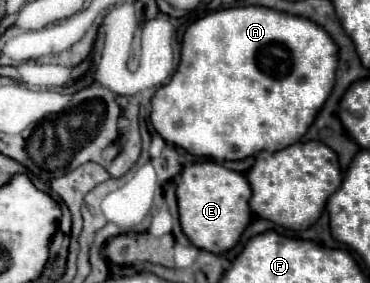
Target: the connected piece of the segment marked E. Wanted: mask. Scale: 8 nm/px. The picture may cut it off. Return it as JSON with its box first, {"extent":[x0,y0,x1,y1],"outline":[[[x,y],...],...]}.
{"extent":[177,161,251,253],"outline":[[[203,161],[183,167],[177,183],[177,203],[179,203],[179,223],[187,239],[205,251],[225,253],[229,251],[245,231],[251,221],[249,199],[251,187],[243,173],[231,171],[219,163]]]}

